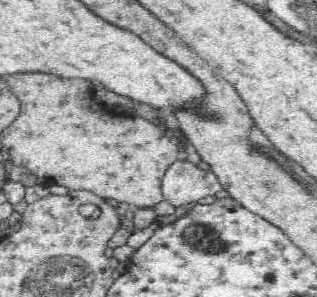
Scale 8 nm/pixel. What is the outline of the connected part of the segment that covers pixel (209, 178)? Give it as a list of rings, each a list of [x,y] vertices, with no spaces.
[[[175,160],[165,169],[160,183],[162,199],[175,208],[214,196],[223,187],[213,170],[203,170],[188,160]]]

